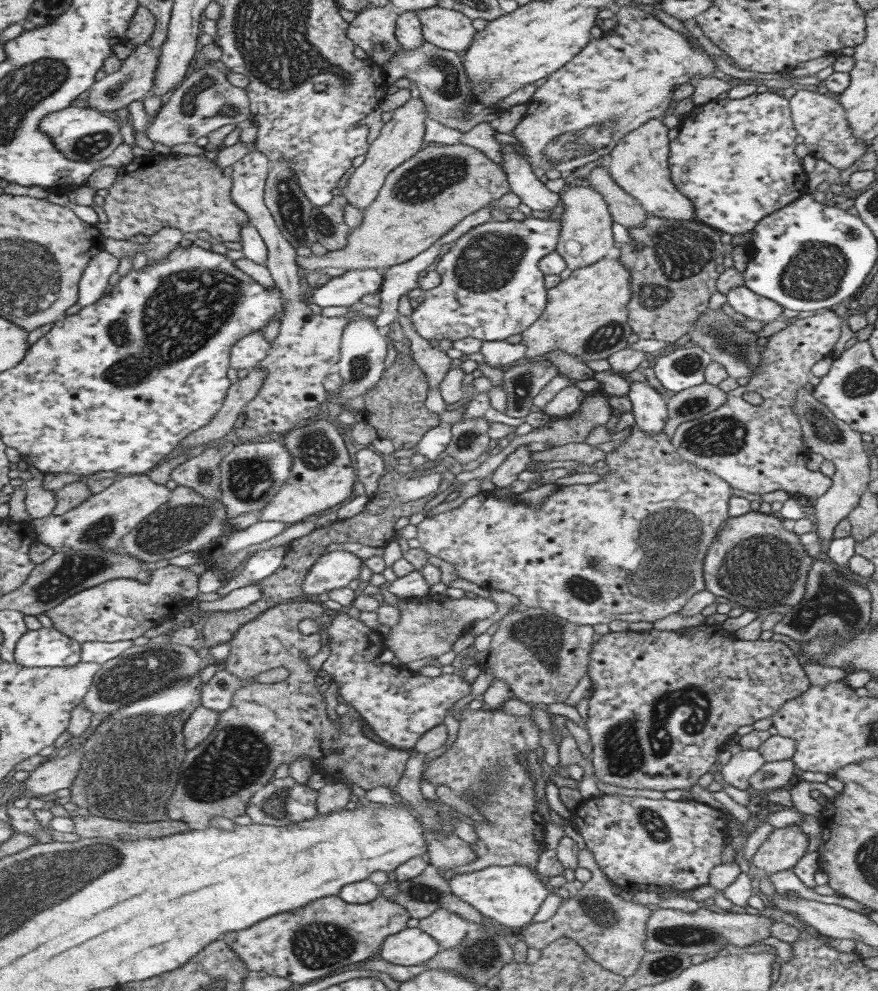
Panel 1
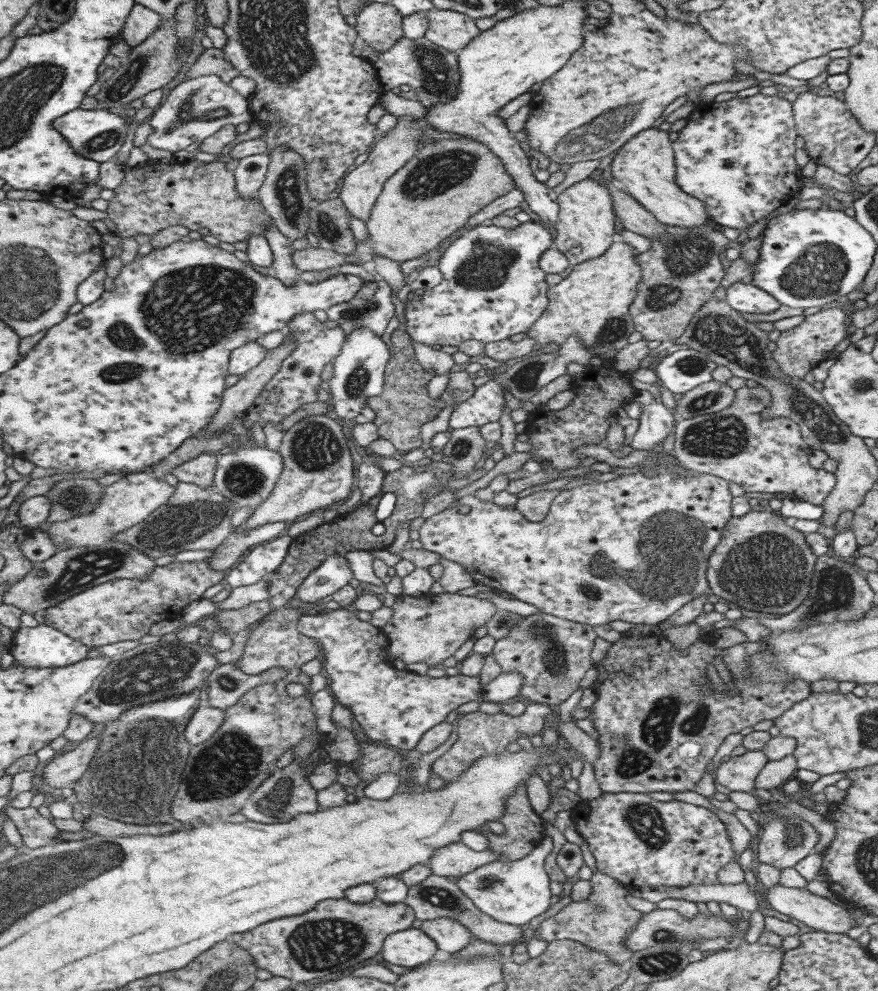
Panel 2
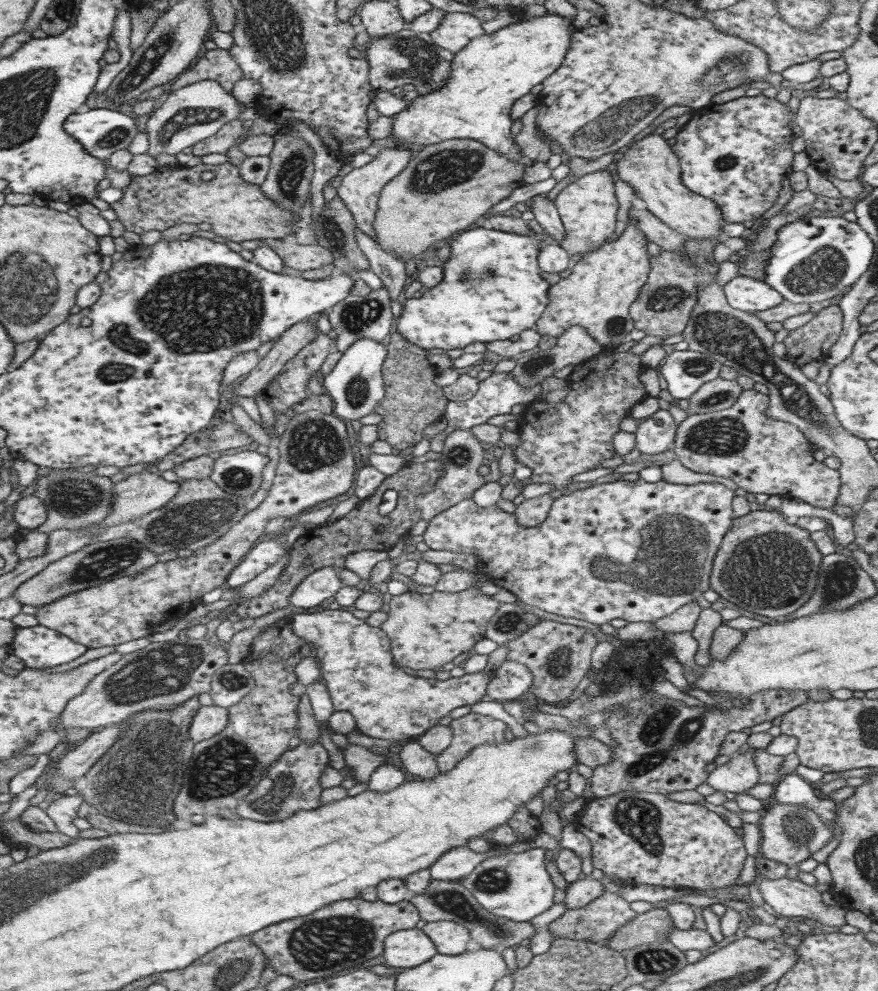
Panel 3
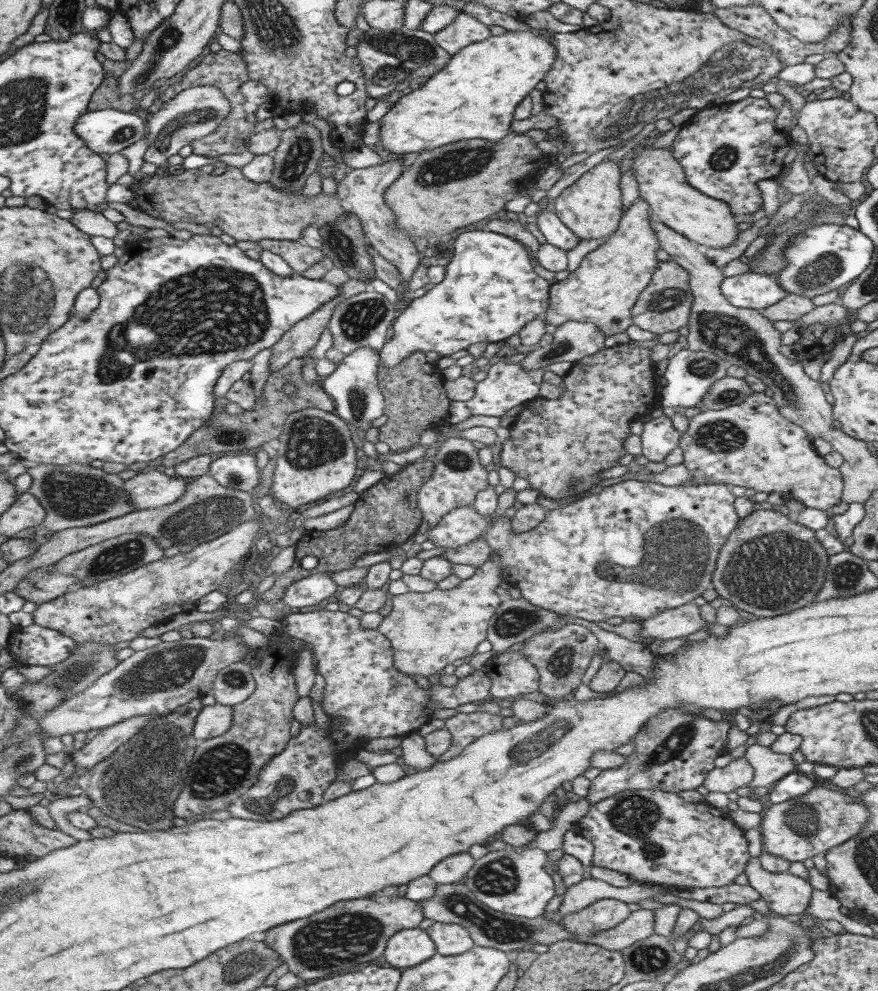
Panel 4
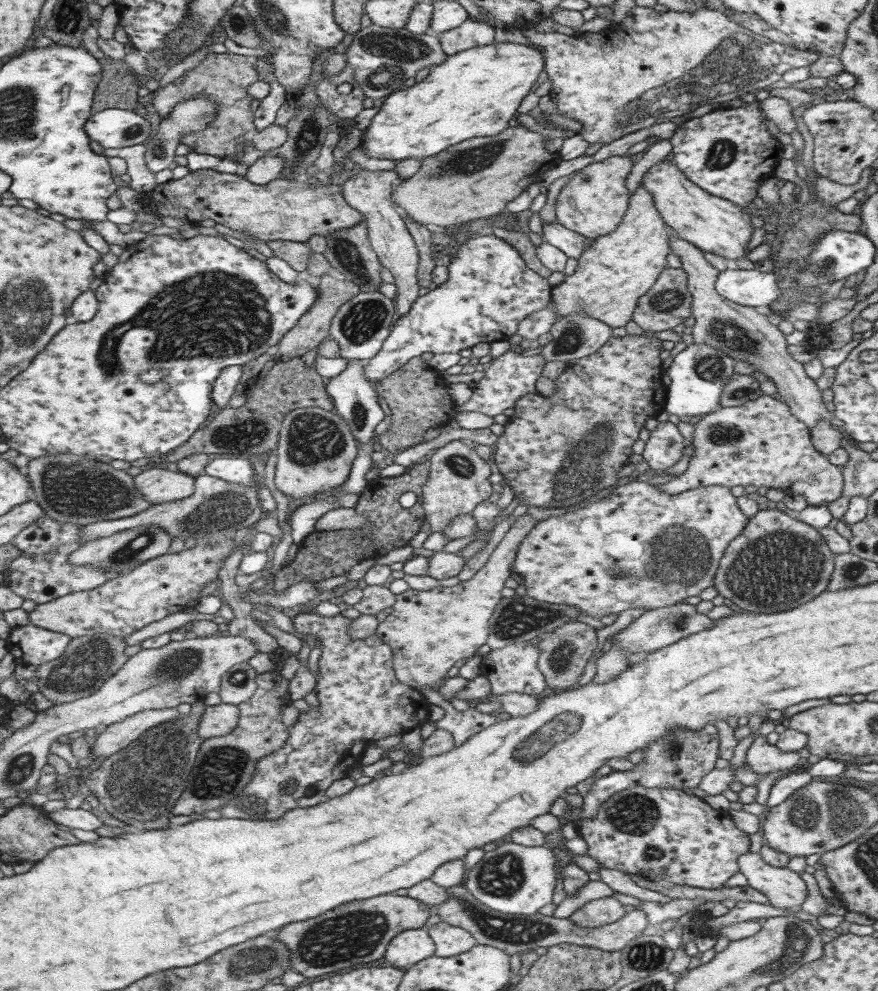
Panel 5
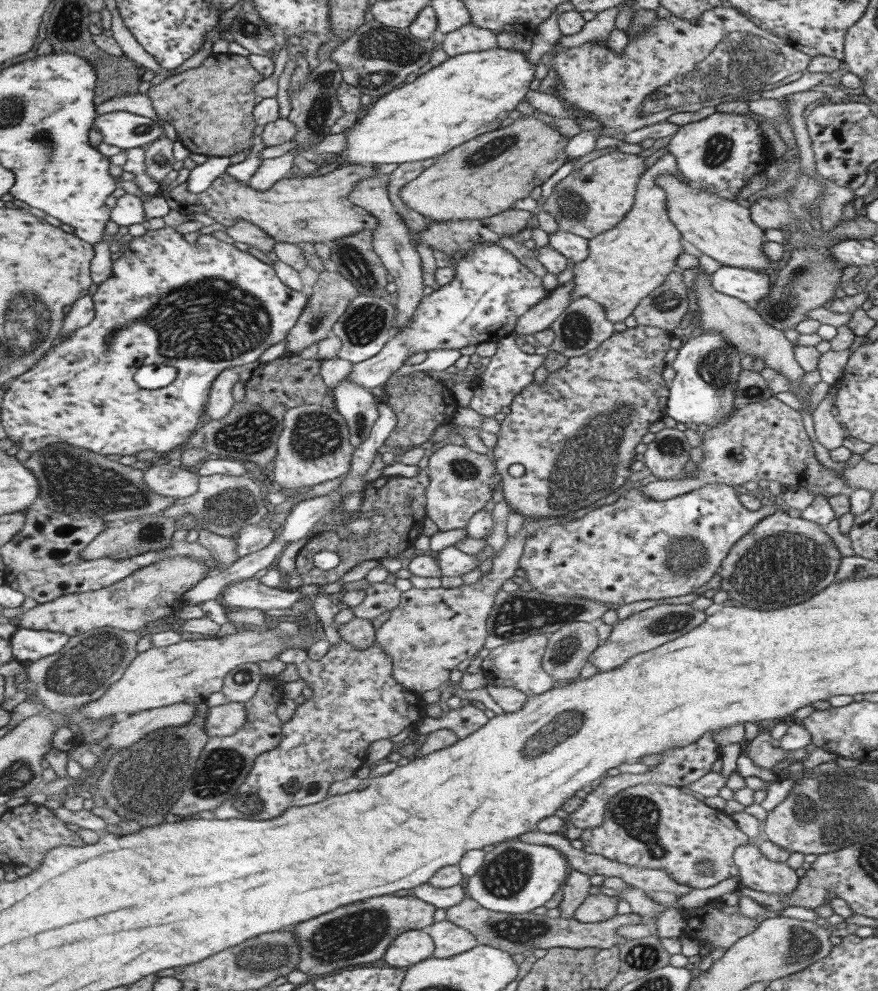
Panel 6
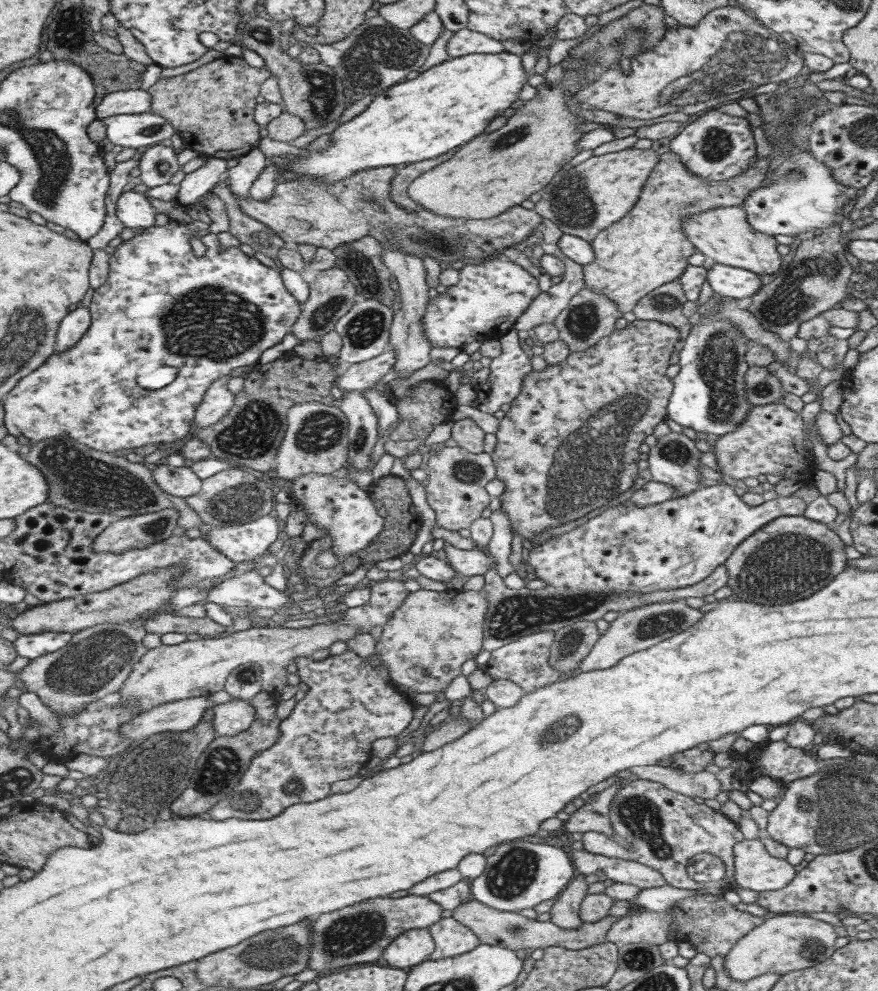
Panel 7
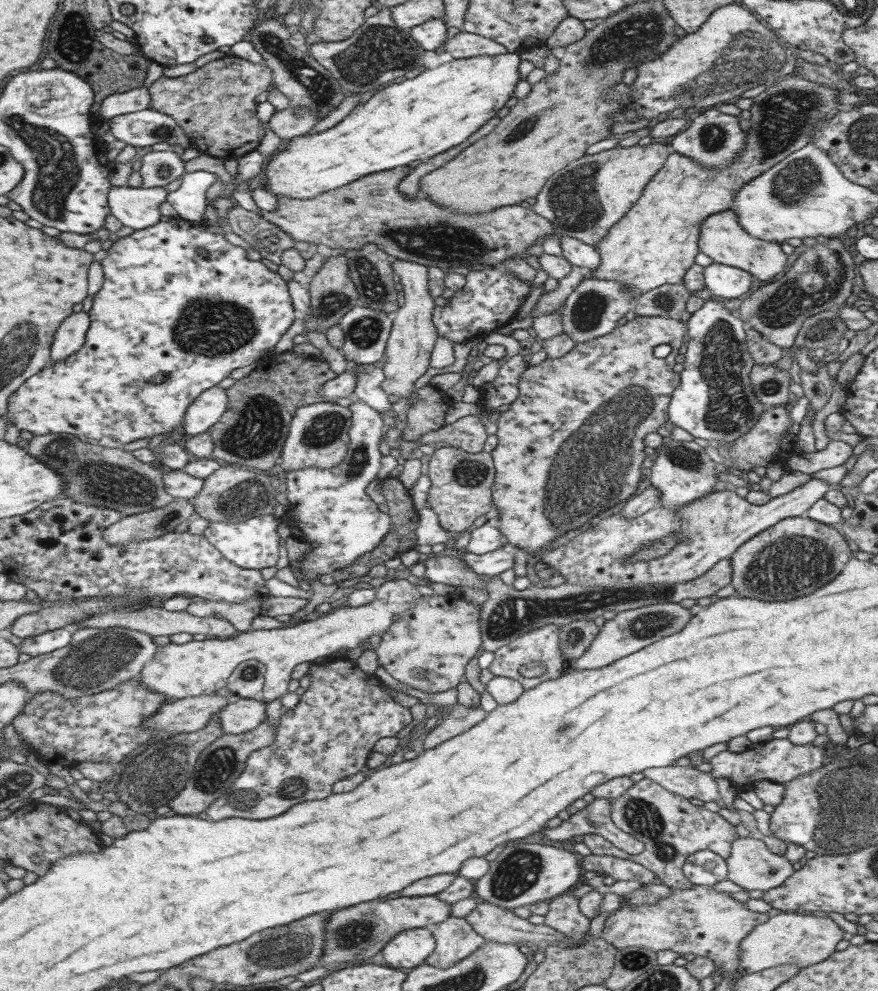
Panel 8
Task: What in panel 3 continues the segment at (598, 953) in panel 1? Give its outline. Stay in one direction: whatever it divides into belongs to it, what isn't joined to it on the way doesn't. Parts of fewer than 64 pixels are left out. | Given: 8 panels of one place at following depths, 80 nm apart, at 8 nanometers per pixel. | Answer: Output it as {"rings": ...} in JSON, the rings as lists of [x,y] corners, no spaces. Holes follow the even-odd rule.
{"rings":[[[606,883],[604,888],[603,894],[595,898],[593,902],[585,904],[583,908],[565,910],[559,918],[553,920],[553,922],[549,922],[549,933],[556,939],[570,939],[577,940],[578,942],[586,941],[592,944],[605,946],[605,941],[607,941],[609,937],[613,937],[615,932],[617,932],[623,924],[627,923],[627,921],[631,921],[636,913],[629,908],[629,904],[626,900],[617,896],[616,890],[622,890],[624,886],[618,887]]]}

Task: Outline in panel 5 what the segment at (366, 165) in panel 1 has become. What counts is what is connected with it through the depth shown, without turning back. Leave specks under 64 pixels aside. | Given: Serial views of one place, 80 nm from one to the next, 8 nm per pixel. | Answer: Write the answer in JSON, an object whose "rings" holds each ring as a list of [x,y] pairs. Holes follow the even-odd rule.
{"rings":[[[361,169],[355,176],[347,177],[344,181],[344,197],[348,203],[361,212],[366,224],[366,233],[373,252],[378,261],[387,267],[392,274],[393,284],[397,292],[393,298],[394,309],[397,317],[405,315],[410,310],[413,302],[419,298],[419,283],[417,272],[419,271],[419,250],[414,244],[412,235],[408,232],[404,219],[399,215],[397,206],[391,199],[391,192],[399,180],[397,171],[390,170],[368,171]]]}

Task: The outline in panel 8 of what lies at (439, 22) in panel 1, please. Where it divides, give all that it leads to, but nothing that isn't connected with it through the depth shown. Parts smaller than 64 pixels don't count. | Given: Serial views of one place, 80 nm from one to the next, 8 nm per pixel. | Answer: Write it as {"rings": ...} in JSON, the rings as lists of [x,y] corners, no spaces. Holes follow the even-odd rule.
{"rings":[[[463,31],[455,34],[453,38],[447,39],[443,50],[454,59],[471,58],[472,56],[495,56],[506,53],[503,46]]]}

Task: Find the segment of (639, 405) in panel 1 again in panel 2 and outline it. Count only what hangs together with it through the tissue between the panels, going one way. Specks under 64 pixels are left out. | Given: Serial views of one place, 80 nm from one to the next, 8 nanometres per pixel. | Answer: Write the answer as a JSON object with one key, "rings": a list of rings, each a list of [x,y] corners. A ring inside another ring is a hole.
{"rings":[[[637,390],[632,402],[641,405],[639,426],[628,445],[634,450],[650,452],[653,448],[661,446],[666,436],[672,434],[676,419],[672,412],[657,402],[653,394],[645,390]]]}

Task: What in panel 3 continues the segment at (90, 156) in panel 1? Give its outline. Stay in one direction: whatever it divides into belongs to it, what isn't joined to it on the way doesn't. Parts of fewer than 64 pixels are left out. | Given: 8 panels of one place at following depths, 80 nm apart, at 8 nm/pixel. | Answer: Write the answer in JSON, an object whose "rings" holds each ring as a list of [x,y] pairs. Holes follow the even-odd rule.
{"rings":[[[119,108],[83,109],[67,120],[65,127],[87,149],[91,156],[107,162],[108,158],[118,150],[129,148],[141,133],[137,127],[136,117],[129,110]]]}

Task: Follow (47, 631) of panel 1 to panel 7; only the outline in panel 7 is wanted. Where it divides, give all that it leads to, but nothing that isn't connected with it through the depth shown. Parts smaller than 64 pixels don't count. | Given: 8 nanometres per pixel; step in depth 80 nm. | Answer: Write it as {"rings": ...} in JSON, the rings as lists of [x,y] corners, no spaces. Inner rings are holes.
{"rings":[[[44,632],[39,634],[22,634],[14,642],[19,656],[29,660],[60,651],[72,641],[73,634],[69,632]]]}

